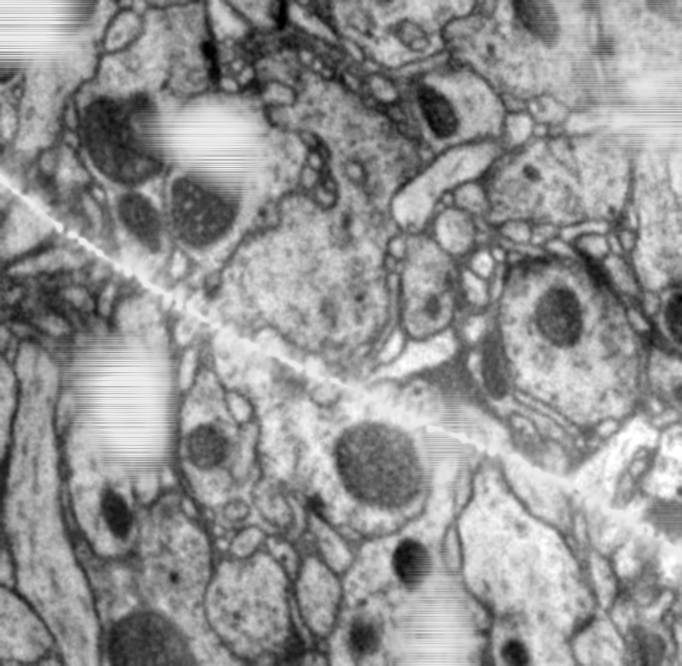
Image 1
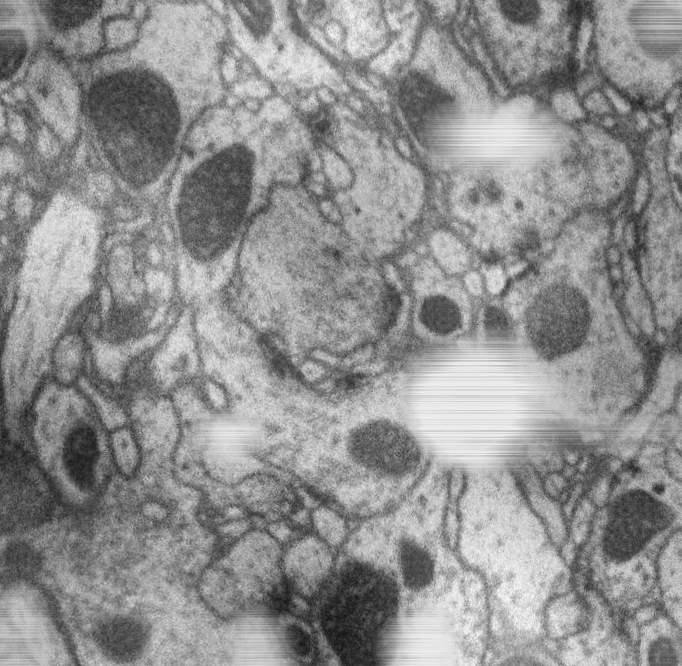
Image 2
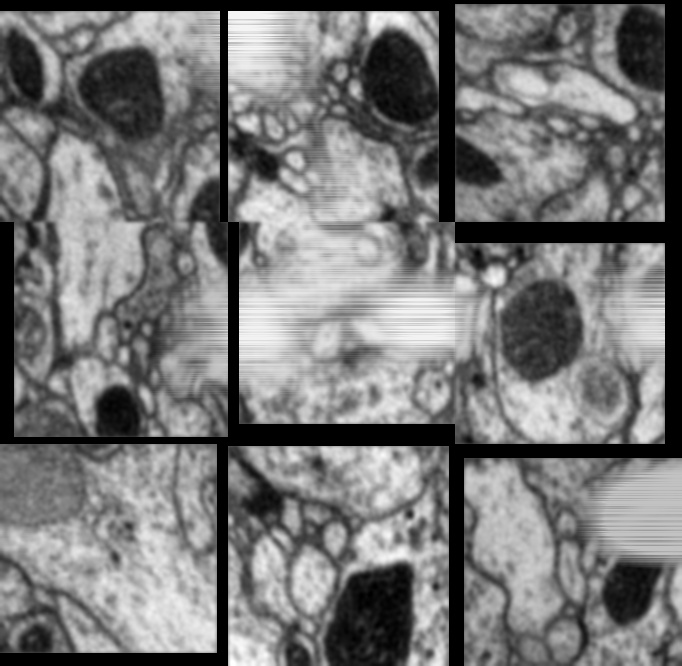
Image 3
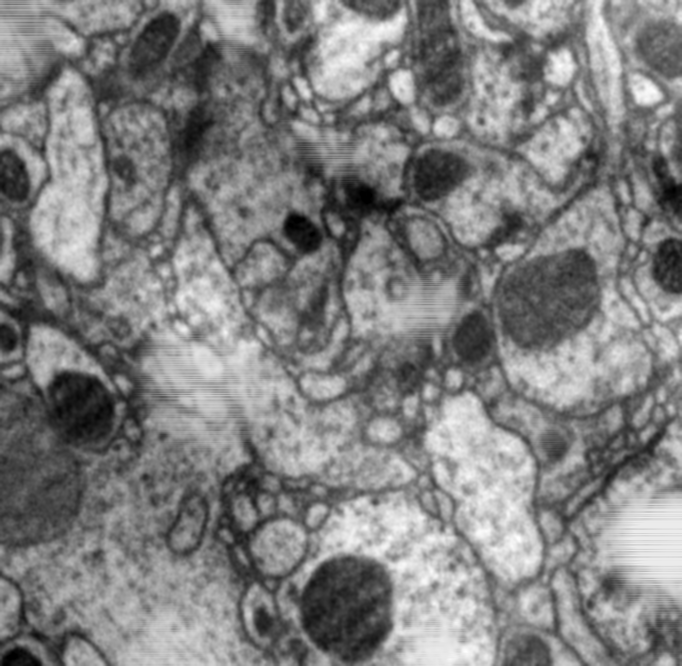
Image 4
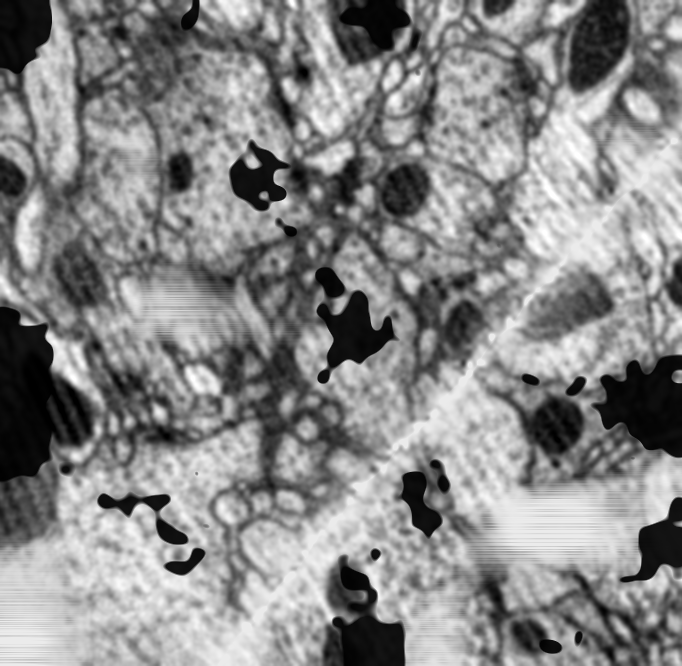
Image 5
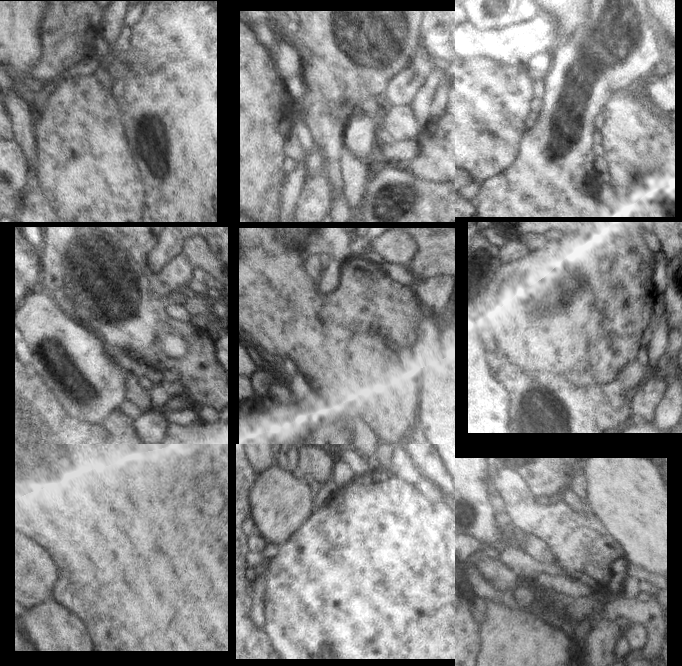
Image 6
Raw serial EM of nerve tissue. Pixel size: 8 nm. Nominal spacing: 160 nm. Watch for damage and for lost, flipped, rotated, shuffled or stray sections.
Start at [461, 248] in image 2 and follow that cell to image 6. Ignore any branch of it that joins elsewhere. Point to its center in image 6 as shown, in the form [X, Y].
[397, 245]

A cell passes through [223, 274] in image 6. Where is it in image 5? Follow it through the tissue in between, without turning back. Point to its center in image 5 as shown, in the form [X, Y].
[173, 249]

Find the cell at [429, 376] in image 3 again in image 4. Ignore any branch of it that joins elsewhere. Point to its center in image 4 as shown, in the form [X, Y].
[385, 430]

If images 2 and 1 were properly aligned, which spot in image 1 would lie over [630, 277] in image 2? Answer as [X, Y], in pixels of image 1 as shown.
[626, 268]

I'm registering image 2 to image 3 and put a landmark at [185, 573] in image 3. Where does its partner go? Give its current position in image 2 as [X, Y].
[159, 572]

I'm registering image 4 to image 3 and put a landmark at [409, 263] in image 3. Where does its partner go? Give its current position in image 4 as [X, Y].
[380, 296]

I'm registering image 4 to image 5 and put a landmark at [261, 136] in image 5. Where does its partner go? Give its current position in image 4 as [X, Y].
[264, 113]

